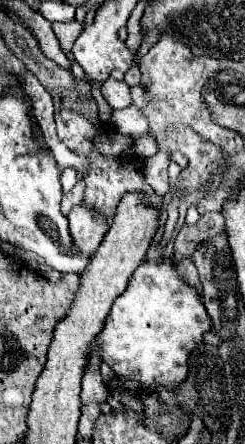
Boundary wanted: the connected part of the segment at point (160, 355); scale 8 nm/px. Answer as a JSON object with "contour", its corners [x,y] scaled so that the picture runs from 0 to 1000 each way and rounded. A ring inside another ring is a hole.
{"contour":[[[673,577],[649,590],[584,590],[543,613],[518,653],[461,680],[461,694],[429,716],[429,734],[380,766],[371,788],[412,793],[412,811],[453,824],[478,851],[527,851],[535,860],[600,878],[633,878],[641,869],[706,878],[763,847],[771,793],[788,793],[788,784],[829,770],[829,752],[853,743],[861,716],[820,680],[820,662],[804,658],[804,649],[771,649],[771,640],[747,640],[739,622],[722,617],[722,590]]]}

